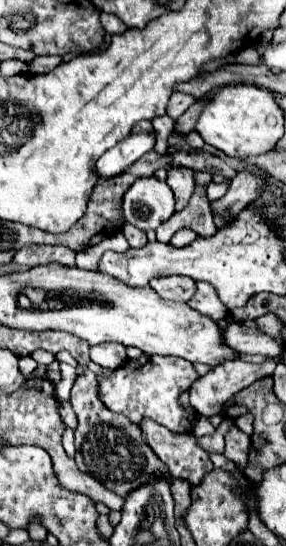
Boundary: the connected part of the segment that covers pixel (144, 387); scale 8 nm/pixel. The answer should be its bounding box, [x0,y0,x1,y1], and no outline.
[96,353,198,433]

